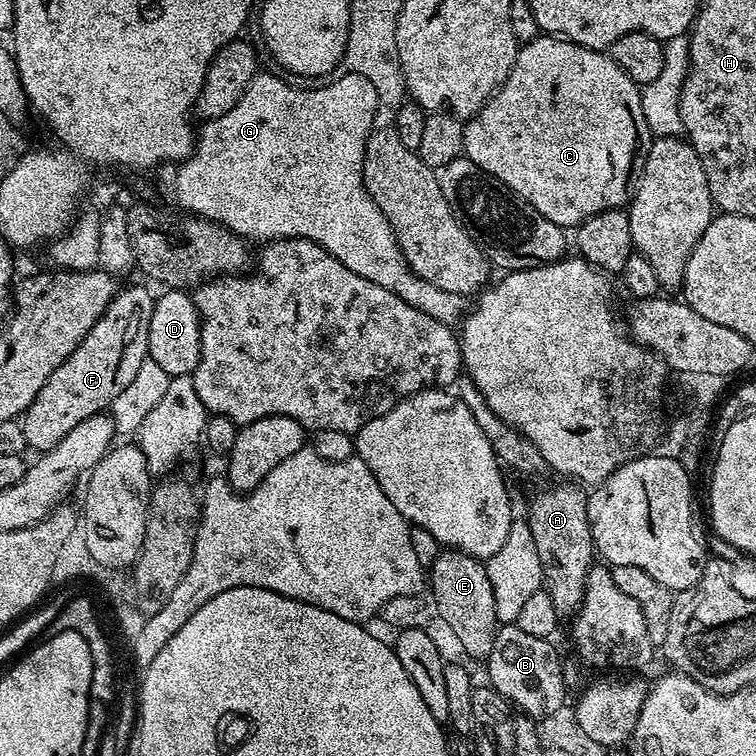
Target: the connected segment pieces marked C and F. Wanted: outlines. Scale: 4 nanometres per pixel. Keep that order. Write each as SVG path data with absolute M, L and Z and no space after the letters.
M551 34L535 36L532 41L517 51L514 66L504 83L496 89L496 94L490 97L484 103L484 107L464 124L463 155L467 156L470 162L474 162L474 166L498 178L513 194L530 202L530 206L534 206L538 214L550 218L550 222L559 224L565 230L575 229L586 218L599 212L606 212L611 208L624 208L631 201L636 182L644 169L644 159L650 143L648 123L642 114L640 94L641 89L638 85L612 61L607 51L587 48Z
M144 288L117 291L108 308L90 326L86 338L50 374L46 386L38 390L34 402L24 411L22 425L25 442L33 453L49 452L78 422L99 416L136 380L140 367L148 360L148 323L154 303L153 293Z

